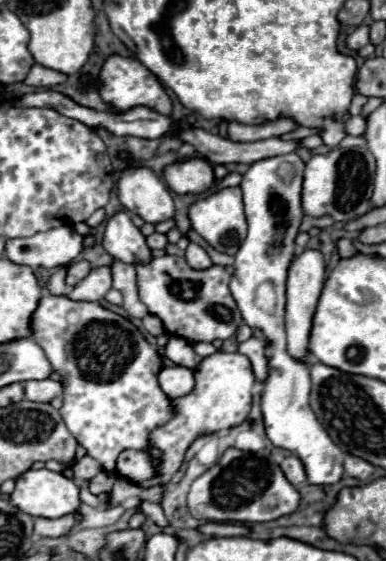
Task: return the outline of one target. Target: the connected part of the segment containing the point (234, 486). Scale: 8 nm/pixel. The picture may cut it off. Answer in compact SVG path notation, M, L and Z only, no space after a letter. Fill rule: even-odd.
M229 447L219 463L209 467L203 475L199 475L189 491L187 507L189 513L199 521L239 521L239 523L255 523L255 521L273 521L283 515L293 513L299 507L301 495L287 481L281 467L263 457L259 453L241 451Z

